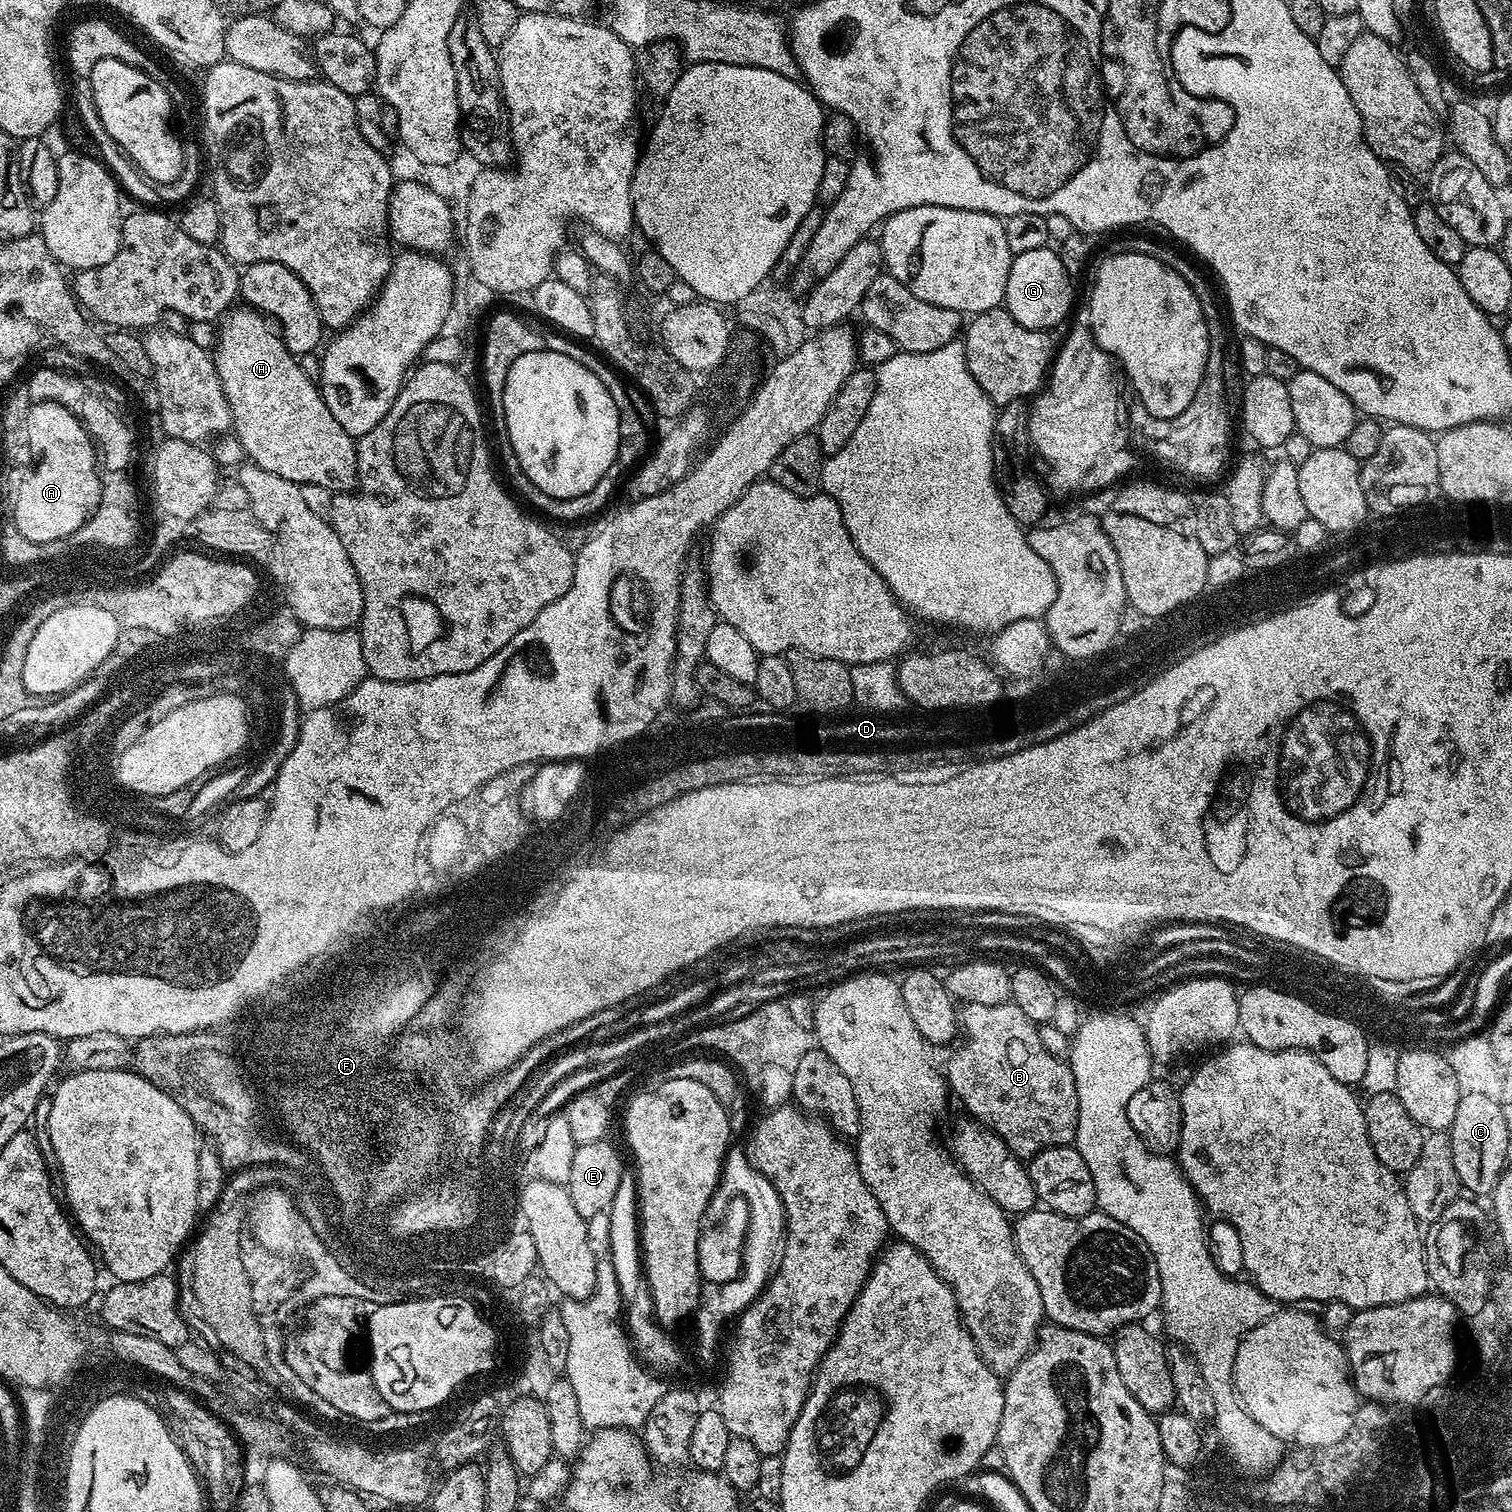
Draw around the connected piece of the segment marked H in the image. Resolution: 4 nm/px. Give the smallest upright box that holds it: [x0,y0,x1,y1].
[212,306,357,492]

